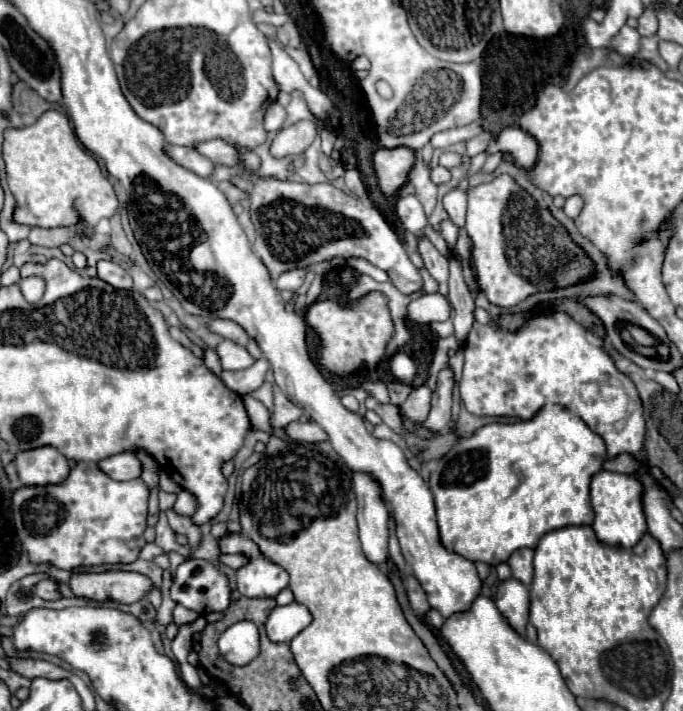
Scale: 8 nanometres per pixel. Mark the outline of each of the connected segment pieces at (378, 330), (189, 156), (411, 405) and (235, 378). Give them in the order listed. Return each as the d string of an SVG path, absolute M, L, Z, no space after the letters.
M371 293L369 297L355 301L349 307L339 307L333 301L315 301L313 305L309 305L305 321L321 337L321 365L342 376L357 374L365 367L373 369L383 357L387 341L393 335L393 321L387 309L387 299L381 293Z
M165 145L165 153L175 161L175 163L181 163L181 167L193 171L195 175L201 175L201 177L209 177L213 173L213 163L203 157L201 153L197 153L197 149L191 149L191 147L179 147L179 145Z
M427 385L415 387L411 395L407 397L407 401L401 405L401 413L409 417L413 423L425 421L429 415L429 407L431 407L431 395L433 391Z
M259 359L253 367L243 371L221 371L219 379L235 393L247 395L255 389L259 389L265 383L265 373L269 369L269 363L265 359Z

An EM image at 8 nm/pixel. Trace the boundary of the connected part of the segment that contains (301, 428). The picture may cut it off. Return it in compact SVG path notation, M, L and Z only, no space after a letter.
M295 421L285 431L293 441L299 441L299 443L319 443L327 439L327 433L313 421L307 421L307 423Z

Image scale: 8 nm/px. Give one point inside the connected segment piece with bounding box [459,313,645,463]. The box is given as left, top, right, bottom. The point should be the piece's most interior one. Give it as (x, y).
(552, 361)

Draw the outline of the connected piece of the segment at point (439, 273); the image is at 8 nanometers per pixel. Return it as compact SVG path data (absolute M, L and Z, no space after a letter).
M419 237L419 255L423 257L425 269L431 273L431 277L439 283L439 293L447 297L447 279L449 279L449 269L447 269L447 259L441 255L427 237Z

